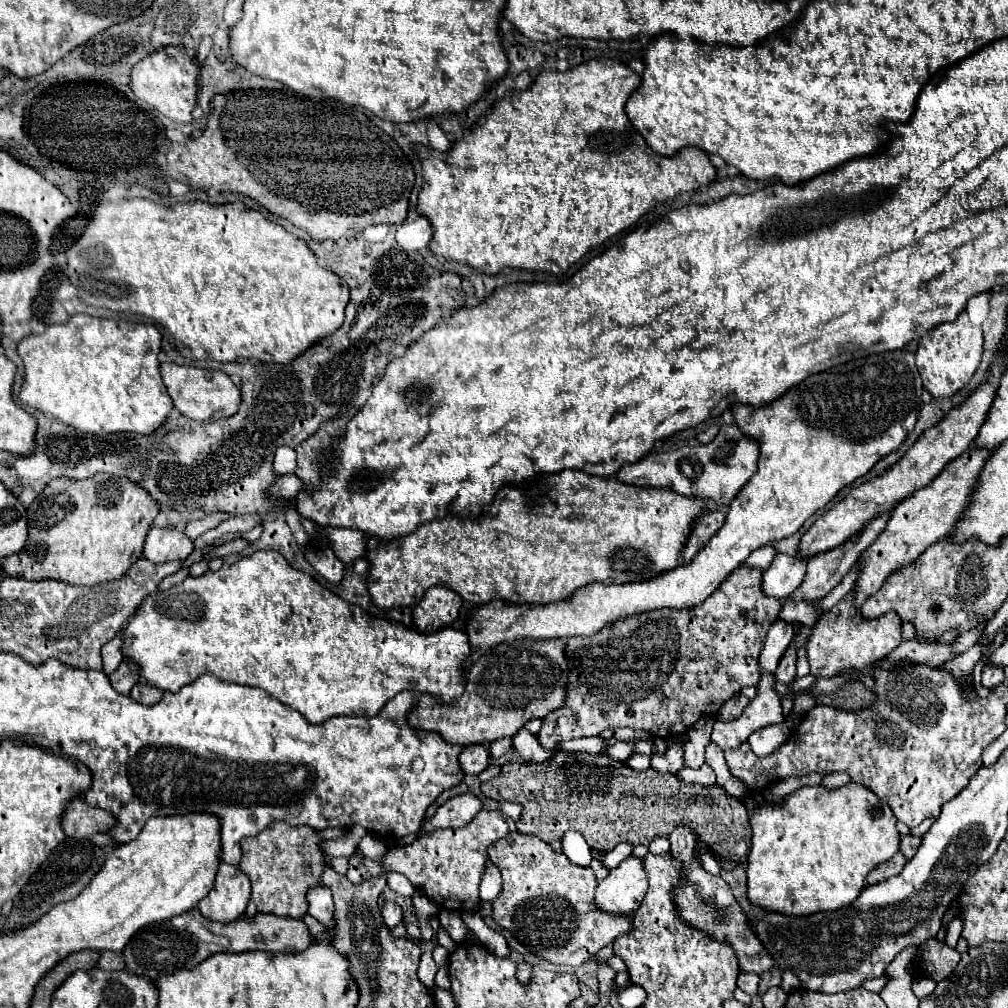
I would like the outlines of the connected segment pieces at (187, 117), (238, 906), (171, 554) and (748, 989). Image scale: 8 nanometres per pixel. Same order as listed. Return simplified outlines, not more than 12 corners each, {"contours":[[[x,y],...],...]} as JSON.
{"contours":[[[165,47],[131,69],[129,87],[171,121],[191,123],[199,65]],[[221,863],[213,889],[197,909],[229,923],[245,913],[251,883]],[[153,527],[143,555],[151,563],[183,561],[195,545],[185,531]],[[739,975],[737,987],[749,995],[757,995],[759,977]]]}

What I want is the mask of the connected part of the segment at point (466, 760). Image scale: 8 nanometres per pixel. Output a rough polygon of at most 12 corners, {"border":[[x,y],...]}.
{"border":[[487,745],[463,747],[461,767],[479,775],[489,767]]}

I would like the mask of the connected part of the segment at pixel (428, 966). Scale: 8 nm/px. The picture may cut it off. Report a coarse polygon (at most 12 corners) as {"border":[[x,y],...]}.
{"border":[[431,951],[421,955],[419,979],[433,989],[437,965]]}

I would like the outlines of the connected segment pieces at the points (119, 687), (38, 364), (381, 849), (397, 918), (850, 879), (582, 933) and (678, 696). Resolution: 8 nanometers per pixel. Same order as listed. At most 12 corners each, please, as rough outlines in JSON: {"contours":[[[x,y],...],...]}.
{"contours":[[[125,661],[109,675],[113,689],[129,695],[137,683],[133,667]],[[73,315],[17,345],[19,401],[85,433],[173,409],[161,333]],[[375,835],[361,841],[365,857],[381,859],[387,843]],[[385,901],[382,917],[389,929],[401,923],[399,905]],[[859,783],[751,817],[747,897],[785,915],[851,905],[899,853]],[[537,837],[487,853],[493,919],[537,957],[581,967],[631,931],[591,907],[593,869]],[[741,565],[697,611],[567,639],[545,749],[681,735],[761,677],[781,601]]]}

